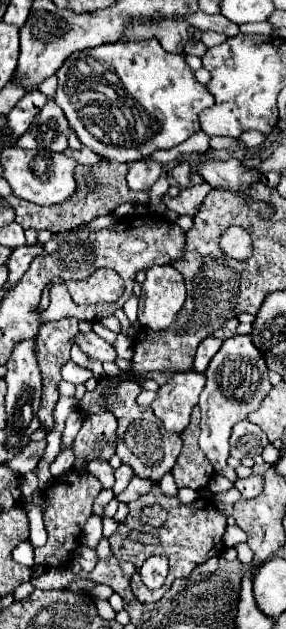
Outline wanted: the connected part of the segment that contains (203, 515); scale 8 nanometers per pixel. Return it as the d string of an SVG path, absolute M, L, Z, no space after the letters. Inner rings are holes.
M154 486L154 488L152 488L148 494L144 494L140 500L130 502L128 508L130 508L130 514L128 514L128 518L120 524L120 528L110 536L110 546L112 546L112 552L114 552L114 556L116 556L118 560L126 560L126 562L132 562L132 564L136 566L136 574L134 574L132 580L130 580L130 588L132 588L134 596L136 596L140 602L158 602L158 600L166 594L166 590L170 590L170 586L172 586L172 582L174 582L176 578L188 576L196 566L200 566L200 564L206 562L208 558L218 556L218 554L224 552L222 536L224 536L224 532L226 532L226 516L224 516L224 514L214 506L214 502L208 500L208 498L198 498L194 504L184 506L184 504L178 502L176 496L174 496L174 498L168 498L168 496L164 496L164 494L160 492L158 486ZM146 506L162 506L162 508L168 512L166 522L164 522L162 526L158 526L158 530L156 530L156 532L160 534L160 540L162 540L160 546L142 546L142 544L136 544L136 542L128 540L128 532L130 532L132 528L146 528L146 524L142 524L142 520L140 520L142 510L144 510ZM150 556L164 556L164 558L168 558L168 562L170 562L170 570L168 570L166 582L164 582L164 586L158 588L158 590L150 590L148 586L144 586L142 576L140 576L140 572L138 572L138 570L142 568L144 560L150 558Z

